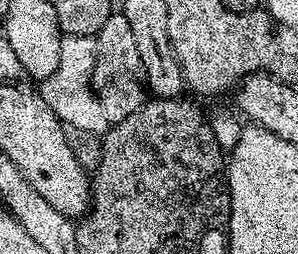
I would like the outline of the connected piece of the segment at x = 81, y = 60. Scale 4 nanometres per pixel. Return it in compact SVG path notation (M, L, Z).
M64 35L62 38L62 53L58 53L58 69L54 69L54 73L50 73L50 77L43 79L39 84L39 89L40 96L46 101L46 105L52 109L53 113L58 116L61 123L71 129L86 129L90 133L103 136L110 124L106 112L102 110L102 105L98 101L96 91L92 88L92 70L95 60L96 40L93 36Z

